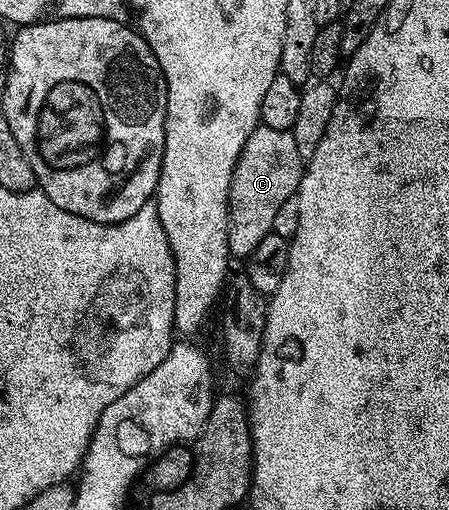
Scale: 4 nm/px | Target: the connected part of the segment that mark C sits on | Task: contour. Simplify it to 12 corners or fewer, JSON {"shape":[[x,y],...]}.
{"shape":[[259,124],[229,189],[229,253],[247,260],[295,197],[292,130]]}

